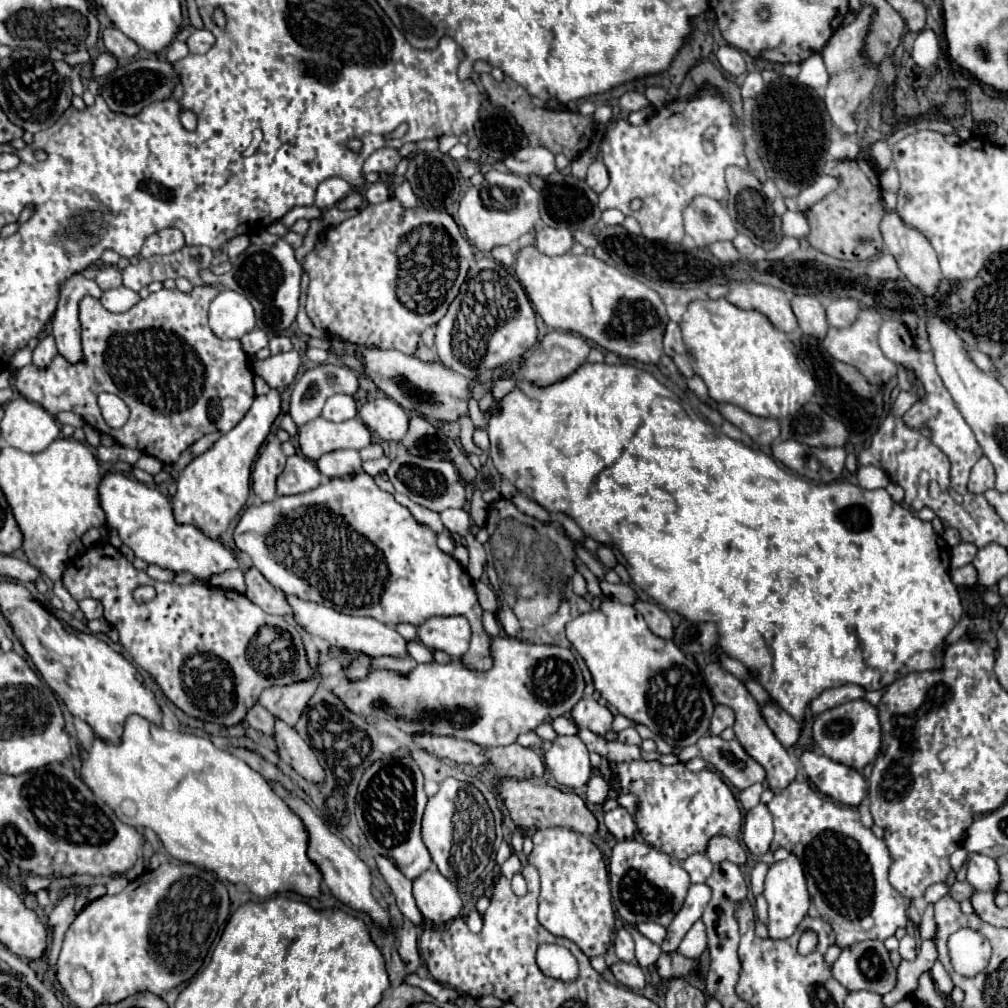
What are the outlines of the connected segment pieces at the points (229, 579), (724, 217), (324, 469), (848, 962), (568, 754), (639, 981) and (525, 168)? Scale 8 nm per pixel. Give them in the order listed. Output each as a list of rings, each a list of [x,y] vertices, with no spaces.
[[[240,569],[236,571],[226,571],[224,575],[216,575],[216,579],[212,579],[214,587],[222,587],[222,589],[232,589],[232,591],[246,591],[246,581]]]
[[[706,195],[694,197],[692,203],[684,209],[684,229],[698,247],[736,237],[736,229],[726,207]]]
[[[338,449],[322,455],[316,461],[316,467],[326,477],[348,477],[360,471],[362,459],[360,453],[354,449]]]
[[[862,941],[852,947],[842,949],[840,957],[832,965],[832,975],[848,989],[848,991],[872,991],[878,995],[886,995],[896,987],[896,967],[890,961],[890,953],[880,941]]]
[[[558,735],[552,741],[552,747],[544,753],[544,761],[550,773],[554,775],[554,779],[560,785],[566,785],[572,789],[586,785],[592,773],[588,749],[578,735],[572,735],[572,737]]]
[[[616,963],[616,965],[612,965],[612,973],[614,973],[614,977],[622,985],[626,985],[632,991],[642,991],[644,985],[646,985],[644,971],[638,965],[632,965],[632,963]]]
[[[524,147],[504,159],[504,165],[516,175],[548,177],[556,171],[554,153],[546,147]]]

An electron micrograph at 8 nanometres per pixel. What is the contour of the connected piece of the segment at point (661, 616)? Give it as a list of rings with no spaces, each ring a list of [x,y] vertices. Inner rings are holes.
[[[638,601],[634,605],[642,617],[646,619],[650,631],[662,639],[672,639],[674,629],[672,629],[672,619],[666,615],[666,611],[662,611],[656,603],[648,603],[648,601]]]

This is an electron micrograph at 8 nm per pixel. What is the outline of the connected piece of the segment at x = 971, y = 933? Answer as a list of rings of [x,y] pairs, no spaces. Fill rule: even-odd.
[[[958,929],[948,939],[948,953],[956,973],[974,977],[988,967],[992,945],[974,929]]]

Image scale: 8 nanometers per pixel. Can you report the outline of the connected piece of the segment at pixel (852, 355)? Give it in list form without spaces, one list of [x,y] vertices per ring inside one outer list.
[[[862,309],[860,315],[858,315],[858,321],[854,325],[846,327],[846,329],[830,327],[826,339],[822,341],[824,349],[834,359],[856,367],[868,379],[868,383],[876,385],[876,387],[886,385],[896,375],[896,365],[878,347],[878,329],[880,329],[880,325],[882,325],[882,317],[874,309]]]

